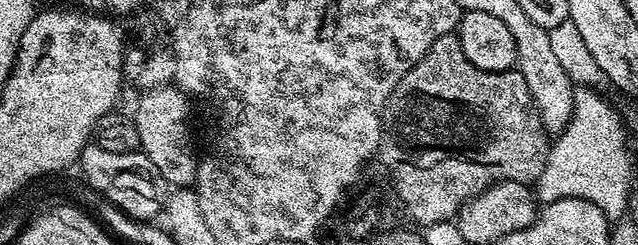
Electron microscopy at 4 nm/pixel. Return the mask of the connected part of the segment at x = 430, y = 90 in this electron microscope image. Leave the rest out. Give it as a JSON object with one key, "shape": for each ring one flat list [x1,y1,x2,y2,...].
{"shape":[[451,34,436,38,436,42,432,42,432,46,428,46,424,58,420,58,420,62,416,62,416,66,412,66,412,70,408,70,408,74,404,74,404,78,396,86,396,90,392,90,382,111,382,137,378,143,377,155,382,156,381,167,392,177,394,189,398,192,398,203,404,209,405,215,407,212,415,220,415,222,413,221,415,225,425,226,445,220,454,220,458,212,472,197,494,184,507,180,508,182,533,185,540,178,546,165,548,133,540,122,540,114,536,110,532,94,528,94,528,82,524,82,521,74,517,70,489,72,480,70,480,66,472,66,472,62,468,62,468,57,464,55,464,49,460,46,460,38,457,34]]}

